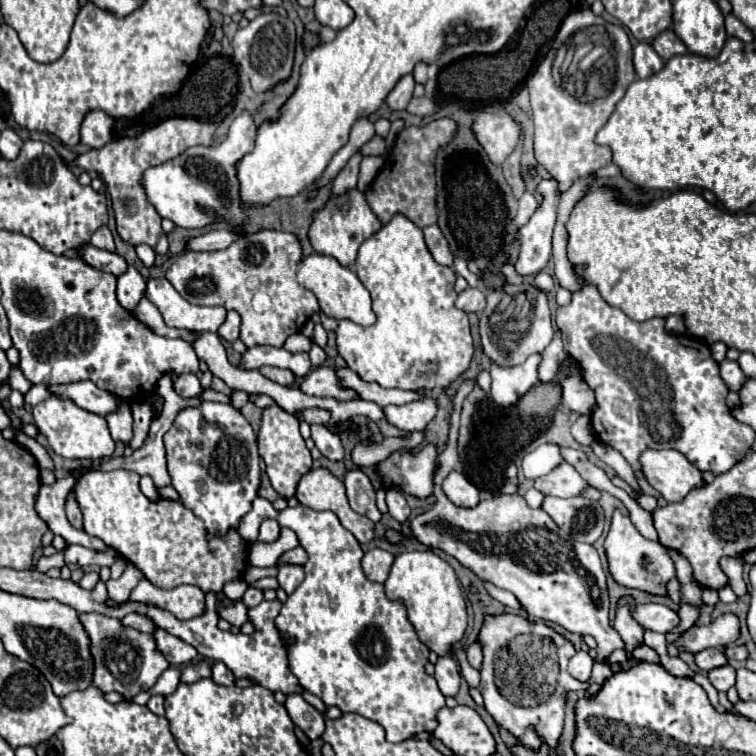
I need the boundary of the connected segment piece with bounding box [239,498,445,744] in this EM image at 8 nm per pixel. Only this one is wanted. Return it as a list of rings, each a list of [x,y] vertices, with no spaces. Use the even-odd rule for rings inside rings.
[[[265,498],[253,500],[253,508],[239,522],[239,534],[247,542],[255,542],[259,536],[259,524],[265,518],[275,518],[281,526],[291,528],[297,534],[299,544],[309,554],[309,560],[303,566],[303,584],[287,598],[279,616],[275,618],[279,638],[289,640],[287,660],[299,684],[311,694],[319,696],[327,706],[337,706],[341,712],[353,712],[379,722],[385,730],[387,742],[391,744],[409,740],[421,732],[433,732],[439,724],[435,714],[445,706],[445,696],[439,692],[435,678],[425,672],[429,650],[417,638],[415,628],[407,620],[403,604],[389,602],[383,584],[365,578],[361,570],[363,550],[355,536],[341,526],[333,512],[317,512],[301,504],[275,512],[271,502]]]

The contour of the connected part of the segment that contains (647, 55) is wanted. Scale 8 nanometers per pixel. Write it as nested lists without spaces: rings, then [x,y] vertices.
[[[637,42],[633,46],[633,64],[639,78],[647,78],[663,68],[661,56],[653,50],[649,42]]]

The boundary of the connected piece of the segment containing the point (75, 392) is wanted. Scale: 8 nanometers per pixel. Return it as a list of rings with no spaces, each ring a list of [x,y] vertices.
[[[91,380],[83,382],[71,382],[71,384],[53,384],[49,386],[49,392],[57,398],[67,398],[75,402],[79,408],[105,416],[107,412],[113,412],[121,400],[105,390],[99,390]]]

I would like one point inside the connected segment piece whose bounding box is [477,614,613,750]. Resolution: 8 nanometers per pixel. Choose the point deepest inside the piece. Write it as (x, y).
(528, 689)

